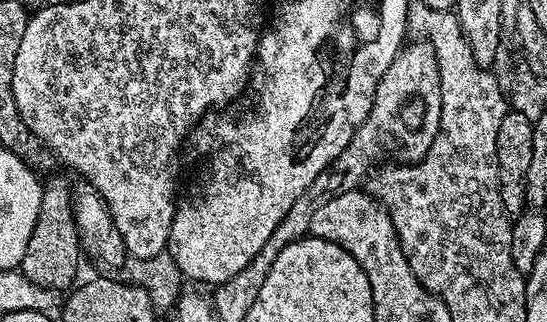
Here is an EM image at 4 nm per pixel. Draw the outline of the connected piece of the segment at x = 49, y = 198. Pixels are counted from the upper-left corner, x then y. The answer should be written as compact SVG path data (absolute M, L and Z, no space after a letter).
M52 177L49 181L45 180L43 182L43 187L42 203L38 211L38 223L34 223L30 243L26 243L26 255L20 260L18 269L19 272L26 275L26 279L30 279L42 287L64 291L77 280L77 278L75 279L76 272L80 269L80 261L82 262L80 236L78 235L78 227L72 210L72 185L64 177Z

